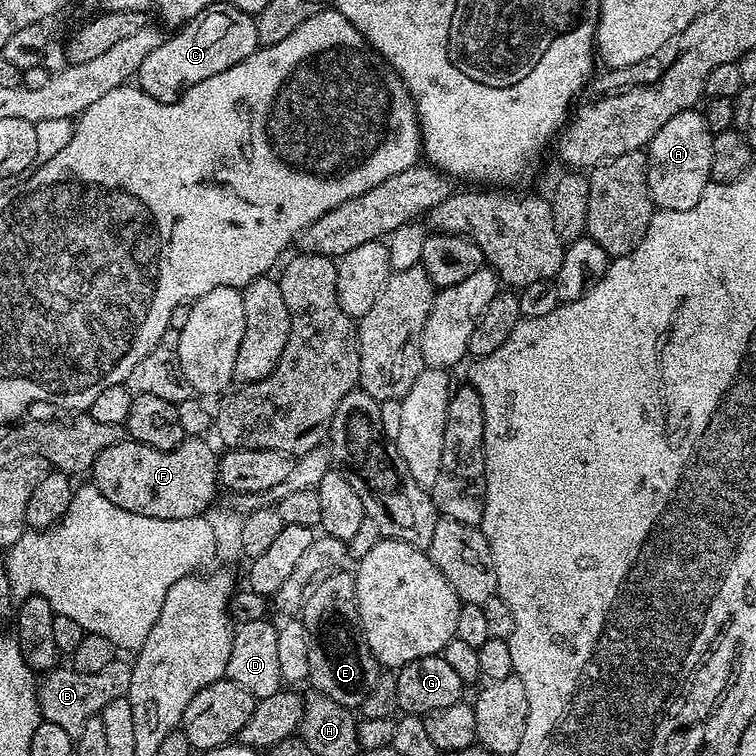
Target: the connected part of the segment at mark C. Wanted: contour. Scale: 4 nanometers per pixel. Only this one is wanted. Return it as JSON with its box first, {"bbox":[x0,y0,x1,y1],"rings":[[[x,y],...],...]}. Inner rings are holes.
{"bbox":[134,2,261,104],"rings":[[[217,2],[214,6],[207,8],[207,10],[202,14],[198,14],[195,18],[193,18],[193,20],[188,21],[187,24],[177,27],[173,32],[176,33],[174,33],[173,36],[169,35],[165,38],[160,46],[155,47],[155,49],[151,51],[145,59],[143,59],[142,64],[139,66],[134,77],[135,83],[141,88],[141,90],[144,91],[144,93],[146,93],[146,95],[150,98],[154,98],[158,102],[162,102],[163,104],[173,104],[175,100],[180,99],[181,94],[184,93],[190,86],[194,86],[198,82],[206,82],[206,78],[214,78],[214,74],[222,74],[222,70],[230,70],[230,66],[238,66],[238,62],[242,62],[246,58],[250,58],[254,55],[254,53],[256,53],[256,49],[261,47],[253,13],[238,10],[230,2]]]}

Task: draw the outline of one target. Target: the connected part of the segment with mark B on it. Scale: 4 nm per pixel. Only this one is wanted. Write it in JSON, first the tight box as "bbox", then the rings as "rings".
{"bbox":[38,658,132,738],"rings":[[[124,658],[110,662],[110,666],[106,666],[106,670],[98,670],[98,674],[82,674],[75,672],[71,666],[57,666],[38,684],[41,717],[54,722],[54,726],[62,726],[62,730],[73,738],[80,736],[90,718],[99,716],[103,708],[114,702],[114,698],[128,695],[131,673],[132,665]]]}

